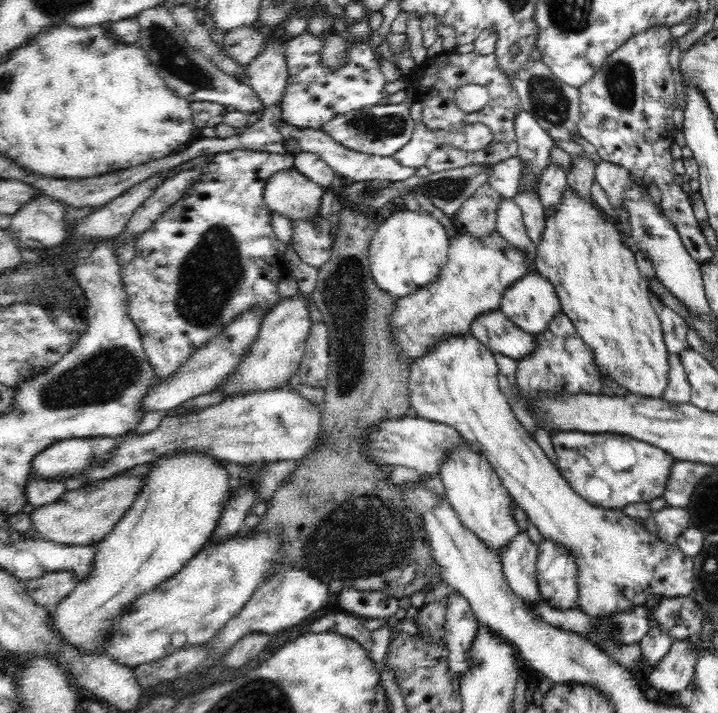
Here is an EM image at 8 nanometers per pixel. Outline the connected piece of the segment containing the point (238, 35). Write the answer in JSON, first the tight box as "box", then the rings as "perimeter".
{"box":[224,26,266,67],"perimeter":[[[242,26],[226,32],[224,51],[238,65],[248,67],[256,56],[266,50],[266,41],[253,27]]]}

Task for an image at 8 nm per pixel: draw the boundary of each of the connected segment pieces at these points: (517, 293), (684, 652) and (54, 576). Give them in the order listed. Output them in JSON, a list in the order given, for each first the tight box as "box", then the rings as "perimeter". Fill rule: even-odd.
[{"box":[499,271,563,334],"perimeter":[[[538,271],[526,274],[512,286],[509,286],[503,292],[499,308],[512,323],[530,334],[546,330],[556,314],[563,312],[562,303],[560,303],[554,285]]]},{"box":[643,642,695,694],"perimeter":[[[673,642],[668,652],[657,662],[643,684],[647,687],[657,688],[661,694],[678,694],[688,688],[693,675],[695,656],[687,642]]]},{"box":[27,569,78,609],"perimeter":[[[60,569],[27,579],[27,593],[38,606],[52,609],[60,599],[67,597],[78,581],[74,570]]]}]

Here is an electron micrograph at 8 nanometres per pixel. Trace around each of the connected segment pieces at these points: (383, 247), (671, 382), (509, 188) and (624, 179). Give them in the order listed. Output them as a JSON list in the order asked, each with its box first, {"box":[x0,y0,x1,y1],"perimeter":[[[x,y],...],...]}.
[{"box":[368,209,449,298],"perimeter":[[[404,209],[390,214],[376,229],[368,248],[376,285],[396,298],[402,298],[432,284],[446,264],[449,244],[444,225],[430,212]]]},{"box":[659,354,691,404],"perimeter":[[[677,354],[667,356],[668,372],[666,388],[659,399],[668,404],[686,404],[691,402],[691,386],[680,364]]]},{"box":[489,156,522,200],"perimeter":[[[514,156],[494,165],[490,172],[489,183],[502,198],[514,200],[519,193],[521,177],[522,161],[519,156]]]},{"box":[595,161,632,212],"perimeter":[[[601,161],[595,170],[595,181],[606,191],[610,205],[620,212],[620,206],[624,204],[624,194],[632,184],[632,173],[624,166]]]}]

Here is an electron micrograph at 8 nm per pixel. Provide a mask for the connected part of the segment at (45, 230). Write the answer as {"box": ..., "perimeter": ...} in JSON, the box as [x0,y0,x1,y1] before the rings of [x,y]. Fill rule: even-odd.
{"box":[10,193,71,252],"perimeter":[[[36,193],[13,215],[10,227],[13,230],[13,236],[20,241],[19,246],[42,252],[42,250],[61,247],[68,239],[71,227],[65,220],[66,214],[67,206],[64,203],[54,200],[44,193]]]}

